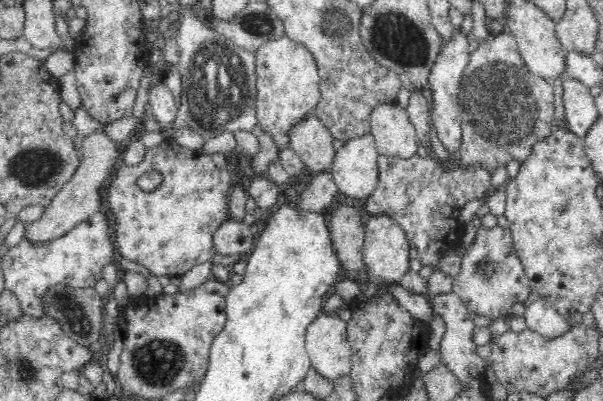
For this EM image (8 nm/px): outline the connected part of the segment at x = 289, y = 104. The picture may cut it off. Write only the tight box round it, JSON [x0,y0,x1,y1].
[254,34,321,147]

